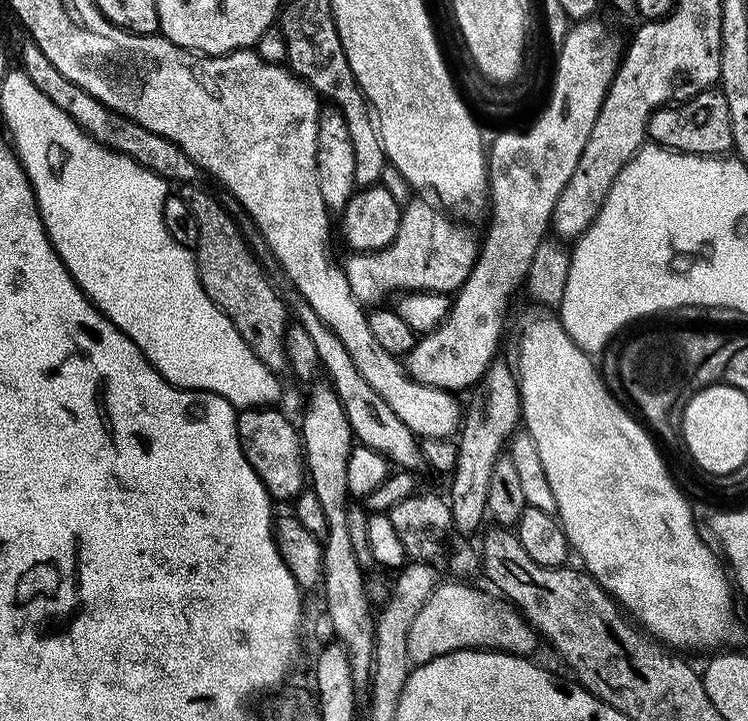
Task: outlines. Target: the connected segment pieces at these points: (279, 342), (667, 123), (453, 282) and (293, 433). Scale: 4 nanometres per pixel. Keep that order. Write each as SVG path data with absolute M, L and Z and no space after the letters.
M196 186L185 187L188 189L183 189L182 195L190 206L190 214L194 214L194 222L198 222L198 242L194 255L198 278L202 282L202 290L206 290L210 302L214 302L214 306L218 306L218 310L222 310L222 314L226 314L226 318L230 318L230 322L234 322L238 334L242 334L242 338L254 350L256 357L267 368L279 370L286 364L285 341L282 339L286 331L284 304L280 301L275 286L268 281L263 266L256 261L256 256L252 253L255 252L253 245L248 243L243 231L240 233L235 218L206 189L192 187Z
M700 90L695 93L693 100L688 100L685 104L680 104L677 108L673 106L661 106L648 117L648 131L646 133L647 139L653 144L660 144L663 148L674 148L677 152L695 152L698 156L715 157L717 154L724 154L727 149L731 149L732 145L732 131L730 130L730 110L726 106L726 98L719 91L716 90Z
M412 200L409 204L405 203L400 214L398 232L387 246L381 248L379 252L360 254L356 257L350 256L346 264L343 264L342 268L346 273L346 282L350 286L354 300L359 300L361 305L369 306L368 304L378 303L387 292L396 292L395 294L411 292L452 294L462 287L469 274L469 269L476 264L477 237L474 235L471 240L468 240L468 237L473 233L467 227L459 228L458 225L451 224L439 212L441 209L435 203L432 204L427 204L424 200Z
M250 408L241 411L236 418L236 429L246 462L258 476L265 491L273 501L295 501L306 488L305 462L302 459L301 433L280 410Z

